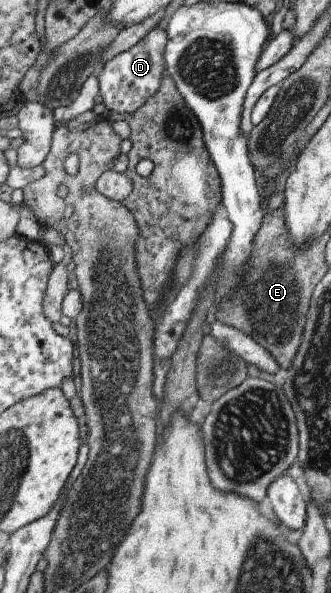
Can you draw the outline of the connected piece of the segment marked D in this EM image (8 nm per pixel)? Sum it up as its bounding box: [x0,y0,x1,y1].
[96,28,167,118]

